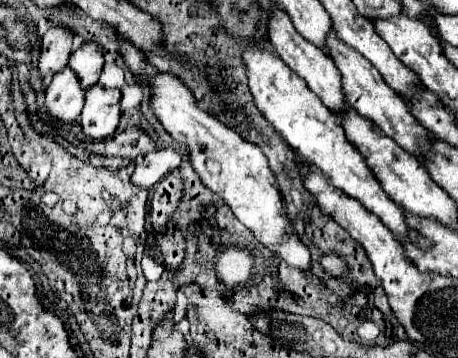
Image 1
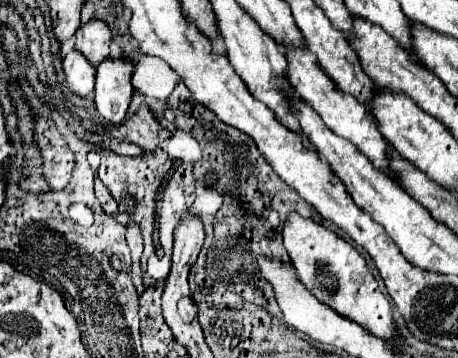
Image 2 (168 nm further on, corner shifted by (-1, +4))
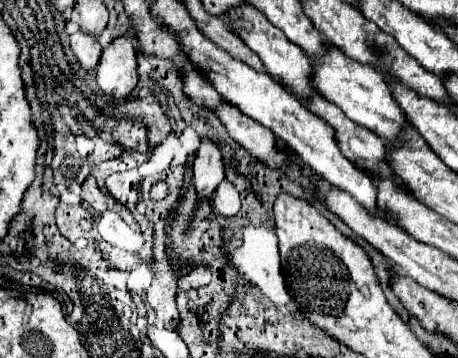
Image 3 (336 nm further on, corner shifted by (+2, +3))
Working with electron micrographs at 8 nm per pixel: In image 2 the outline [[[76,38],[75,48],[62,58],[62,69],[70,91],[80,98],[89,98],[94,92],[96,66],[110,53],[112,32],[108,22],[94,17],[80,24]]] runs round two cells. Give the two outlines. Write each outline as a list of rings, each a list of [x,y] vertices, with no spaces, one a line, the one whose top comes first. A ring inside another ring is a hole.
[[[94,17],[89,22],[80,24],[76,31],[76,38],[74,49],[84,54],[92,66],[99,65],[108,57],[112,32],[105,20]]]
[[[76,49],[71,50],[62,59],[62,69],[70,91],[80,98],[89,98],[91,92],[94,92],[96,66],[92,66],[84,54]]]

